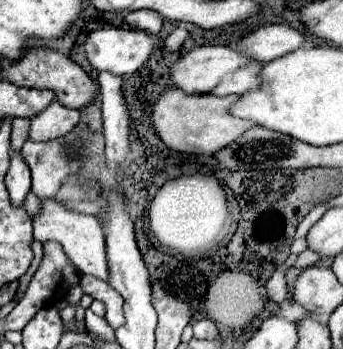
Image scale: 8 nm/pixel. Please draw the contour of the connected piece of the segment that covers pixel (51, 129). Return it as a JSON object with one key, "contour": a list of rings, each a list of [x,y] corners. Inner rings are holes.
{"contour":[[[53,101],[43,113],[31,117],[29,141],[51,141],[69,133],[79,121],[79,111],[63,107],[59,101]]]}

